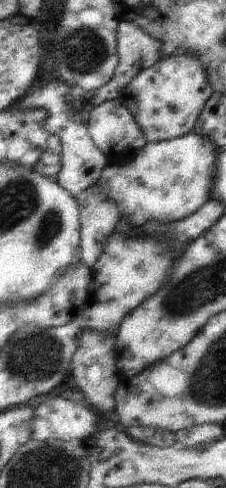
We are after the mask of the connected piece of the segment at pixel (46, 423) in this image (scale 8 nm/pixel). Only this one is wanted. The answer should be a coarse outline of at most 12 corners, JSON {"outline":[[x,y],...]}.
{"outline":[[85,400],[33,410],[30,439],[73,442],[98,431]]}

